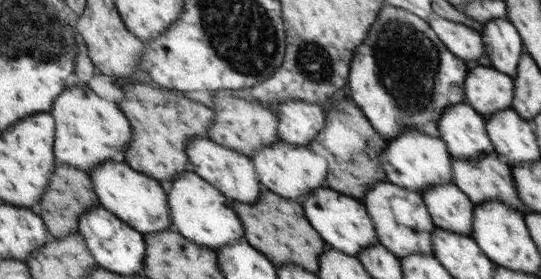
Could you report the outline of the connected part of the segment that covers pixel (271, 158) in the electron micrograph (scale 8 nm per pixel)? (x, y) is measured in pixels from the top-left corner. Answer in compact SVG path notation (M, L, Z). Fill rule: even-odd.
M280 139L275 144L260 148L251 158L255 162L259 180L264 188L268 188L282 197L296 200L302 204L313 190L326 186L329 174L327 160L320 157L320 154L317 154L311 147L289 144Z

